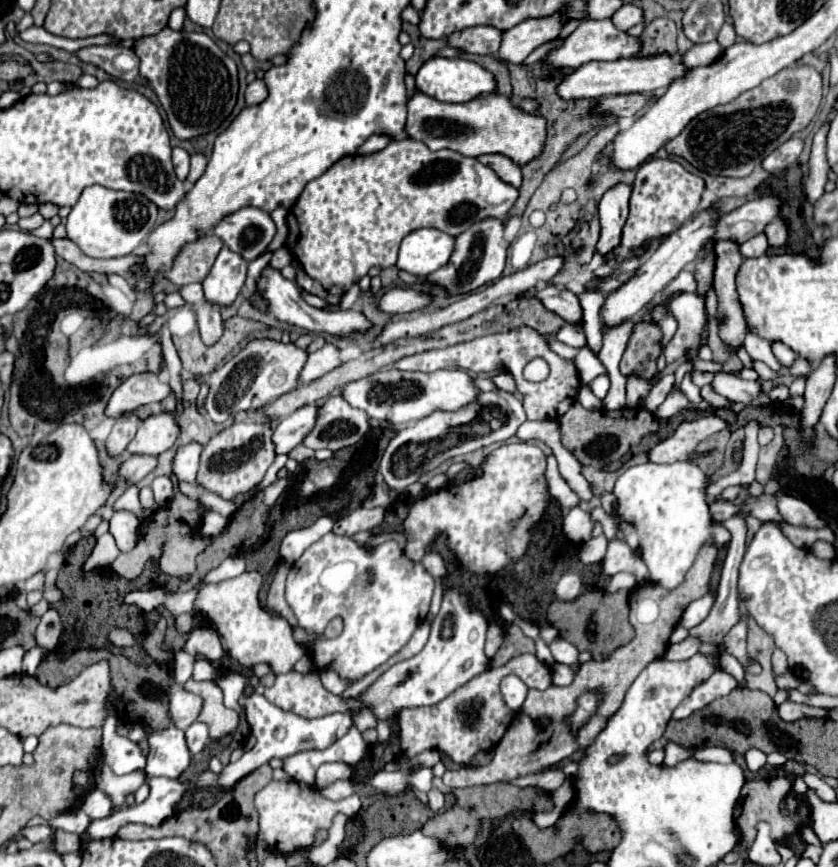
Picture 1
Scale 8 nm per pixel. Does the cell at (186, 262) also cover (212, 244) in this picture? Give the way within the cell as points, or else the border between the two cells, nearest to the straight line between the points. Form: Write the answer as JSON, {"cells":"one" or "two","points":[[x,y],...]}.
{"cells":"one","points":[[183,258]]}

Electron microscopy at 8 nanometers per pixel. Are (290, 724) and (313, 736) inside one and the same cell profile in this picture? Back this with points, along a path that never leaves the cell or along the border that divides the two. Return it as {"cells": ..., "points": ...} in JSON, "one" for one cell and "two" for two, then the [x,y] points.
{"cells":"one","points":[[315,731]]}

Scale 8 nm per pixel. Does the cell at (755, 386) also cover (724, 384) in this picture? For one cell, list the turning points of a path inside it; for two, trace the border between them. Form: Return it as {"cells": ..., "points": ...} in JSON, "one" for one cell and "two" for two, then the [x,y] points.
{"cells":"one","points":[[739,386]]}

